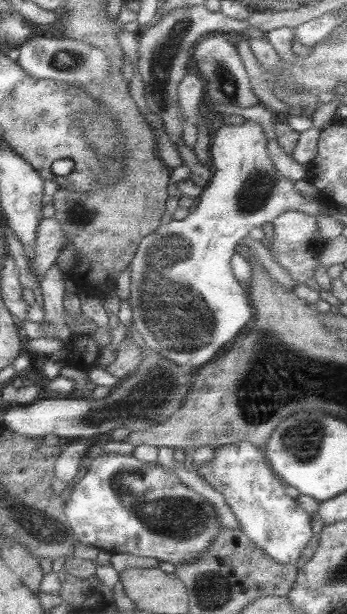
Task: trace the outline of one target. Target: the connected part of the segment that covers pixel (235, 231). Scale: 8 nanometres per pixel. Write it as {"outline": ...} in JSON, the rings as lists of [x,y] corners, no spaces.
{"outline":[[[247,120],[238,125],[224,124],[216,127],[211,134],[211,144],[209,145],[210,163],[212,164],[212,177],[208,184],[202,188],[201,194],[195,200],[194,212],[186,215],[184,219],[169,220],[168,223],[159,224],[159,226],[148,235],[145,235],[137,245],[132,259],[129,261],[127,269],[130,270],[130,287],[127,297],[127,303],[131,311],[131,325],[134,326],[134,331],[142,338],[145,346],[148,346],[152,351],[159,353],[162,357],[169,359],[172,363],[176,363],[185,370],[198,369],[203,364],[206,364],[216,357],[225,347],[237,339],[251,323],[253,317],[253,309],[249,303],[248,291],[245,287],[240,286],[240,283],[232,276],[230,270],[229,259],[234,255],[236,244],[246,235],[253,227],[261,227],[262,223],[272,222],[278,215],[284,211],[300,211],[305,215],[316,216],[320,214],[320,205],[316,205],[314,200],[310,200],[294,189],[292,182],[280,178],[268,158],[266,152],[266,140],[260,124]]]}

